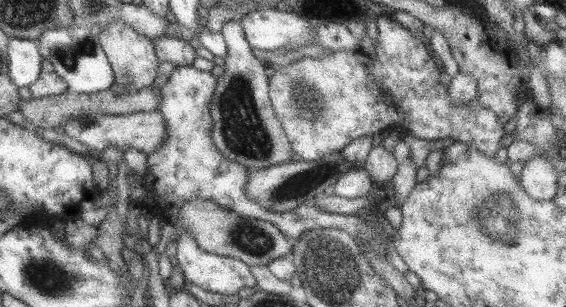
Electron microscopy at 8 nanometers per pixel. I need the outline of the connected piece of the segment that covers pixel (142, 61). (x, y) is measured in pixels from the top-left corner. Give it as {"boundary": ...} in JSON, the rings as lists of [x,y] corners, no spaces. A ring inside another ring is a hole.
{"boundary":[[[124,20],[108,22],[106,26],[101,28],[97,38],[108,62],[110,62],[110,68],[112,68],[112,85],[108,88],[114,92],[114,96],[136,92],[150,86],[152,81],[156,79],[156,67],[160,61],[154,54],[153,40],[135,32]]]}

